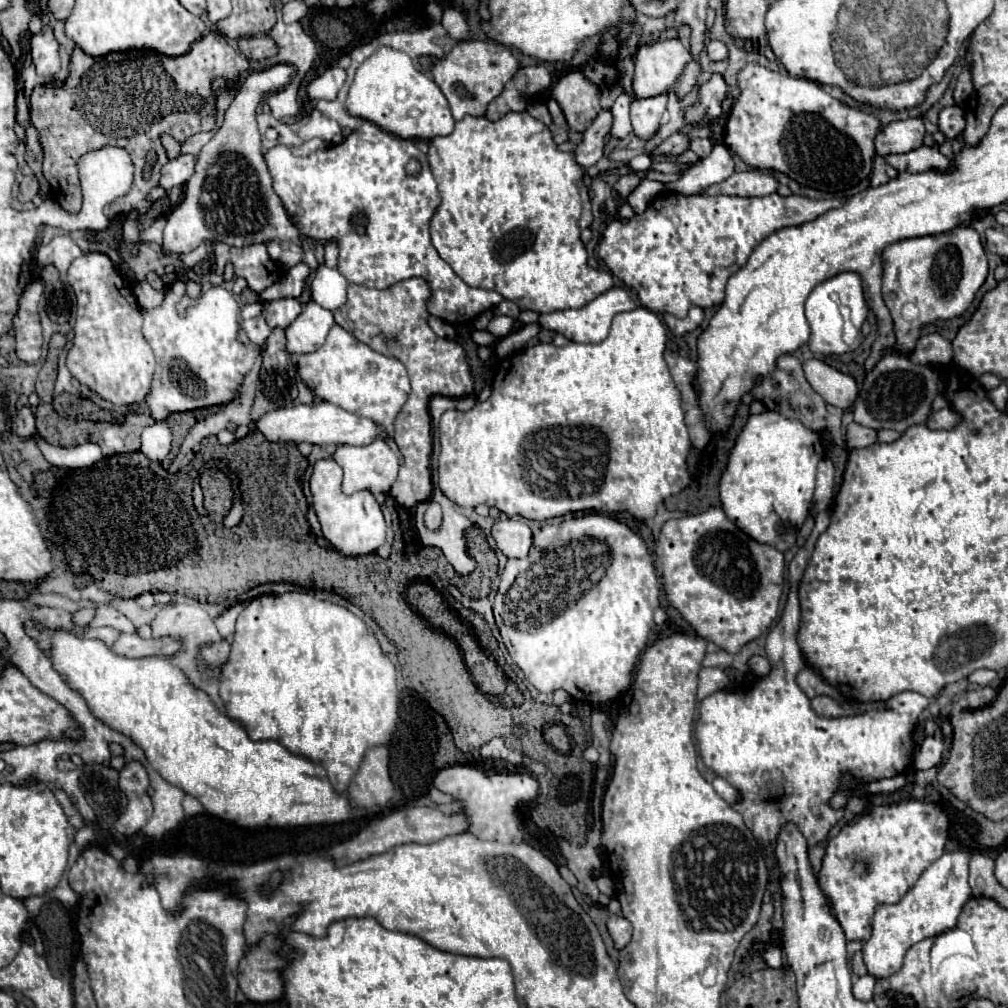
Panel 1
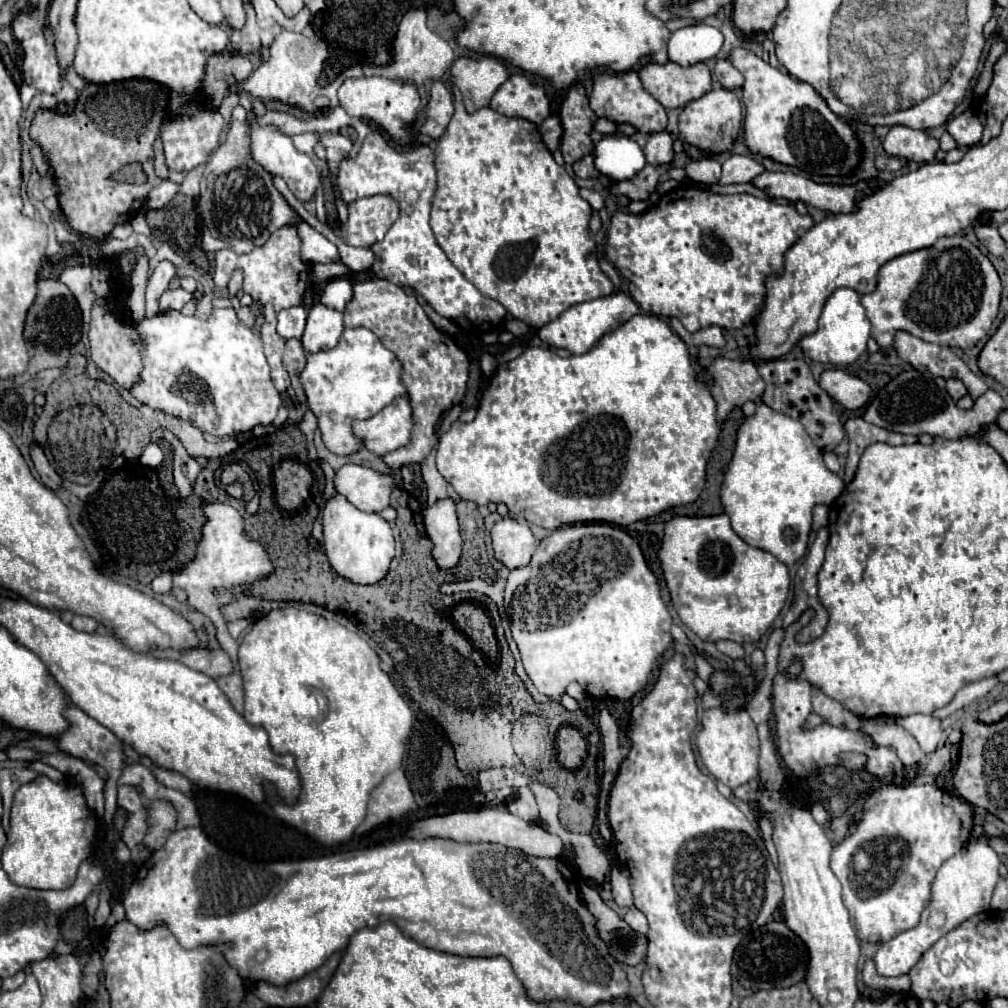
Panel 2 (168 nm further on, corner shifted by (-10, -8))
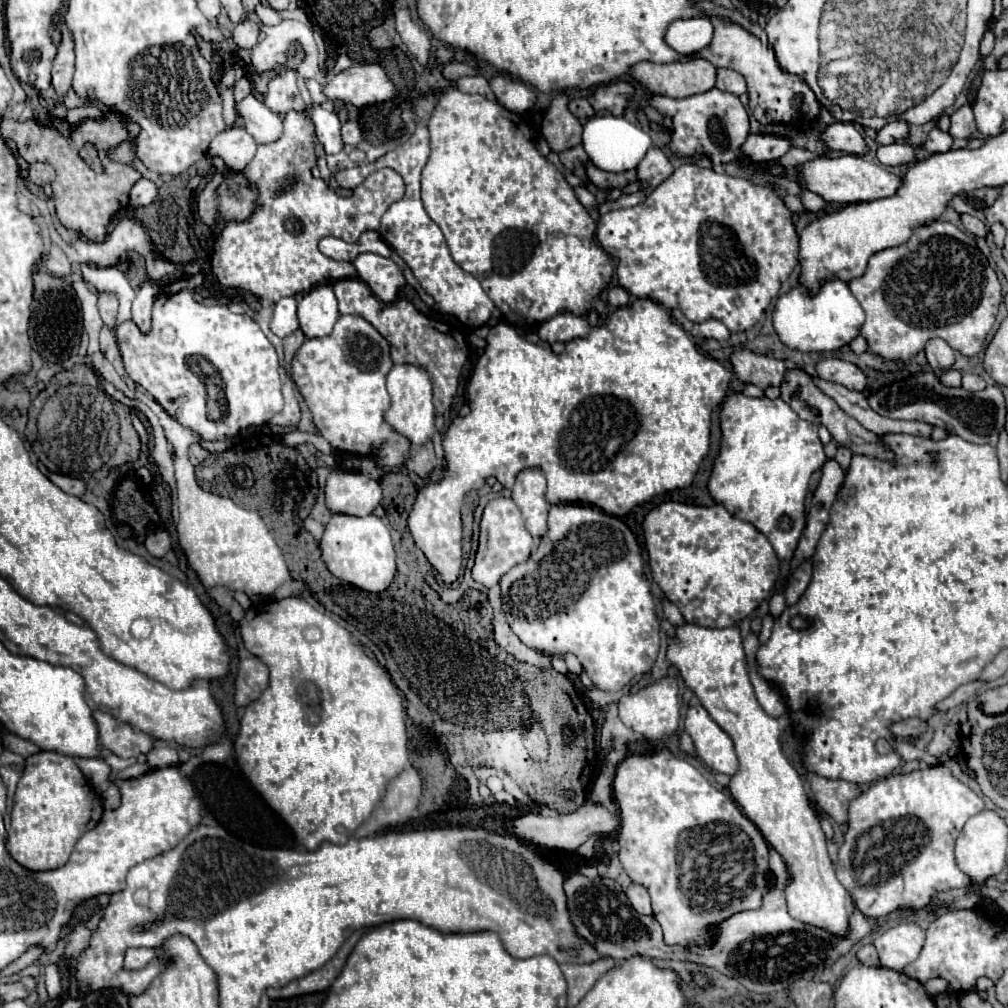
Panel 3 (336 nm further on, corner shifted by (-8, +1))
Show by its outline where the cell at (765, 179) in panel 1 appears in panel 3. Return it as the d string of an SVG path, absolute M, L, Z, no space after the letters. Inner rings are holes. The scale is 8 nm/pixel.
M844 155L838 159L820 157L814 161L808 161L802 165L802 181L804 187L818 193L828 203L862 203L862 201L876 201L882 197L892 197L898 187L902 185L902 179L888 169L874 165L862 157L856 155Z

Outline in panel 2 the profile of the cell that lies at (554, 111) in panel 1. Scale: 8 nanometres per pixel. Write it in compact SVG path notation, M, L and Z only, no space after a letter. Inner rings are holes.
M550 116L540 124L540 134L544 144L554 152L560 150L560 142L562 142L562 124L558 116Z

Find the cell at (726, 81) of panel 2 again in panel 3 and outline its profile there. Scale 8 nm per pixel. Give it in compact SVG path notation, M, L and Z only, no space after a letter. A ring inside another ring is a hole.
M718 69L718 81L716 81L716 87L720 91L726 91L726 93L732 93L732 95L744 95L746 93L746 81L740 73L732 71L732 69Z

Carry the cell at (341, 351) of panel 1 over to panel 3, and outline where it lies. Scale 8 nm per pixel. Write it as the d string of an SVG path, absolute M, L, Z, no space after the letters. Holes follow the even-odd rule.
M340 315L340 319L334 325L334 331L328 337L306 339L306 343L298 349L292 361L292 379L298 385L298 391L302 393L306 405L310 407L318 431L332 447L348 453L372 455L378 467L400 469L408 459L410 441L402 433L396 433L394 427L390 427L384 419L386 411L390 409L386 375L392 369L392 365L394 363L390 357L390 343L366 319L358 315Z

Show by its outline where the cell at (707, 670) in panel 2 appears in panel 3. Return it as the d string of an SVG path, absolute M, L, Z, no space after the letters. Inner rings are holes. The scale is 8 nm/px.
M668 599L662 601L662 609L664 609L664 617L672 623L672 625L682 625L684 623L684 617L682 613L678 611L678 607L674 603L670 603Z

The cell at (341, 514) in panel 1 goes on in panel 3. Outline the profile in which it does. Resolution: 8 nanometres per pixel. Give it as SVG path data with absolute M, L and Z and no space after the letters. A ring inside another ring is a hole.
M332 515L330 523L324 529L320 549L328 571L358 589L364 589L370 593L384 593L394 581L396 555L394 555L392 537L388 527L376 515L368 515L368 517Z

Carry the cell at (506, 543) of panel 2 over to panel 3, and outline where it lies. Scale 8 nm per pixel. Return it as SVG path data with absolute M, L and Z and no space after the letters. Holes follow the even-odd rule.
M496 497L488 501L480 519L480 539L478 539L478 549L476 549L474 567L472 567L472 579L484 587L498 585L500 577L506 571L528 561L532 553L532 543L534 539L530 537L530 533L526 533L522 513L510 497Z

